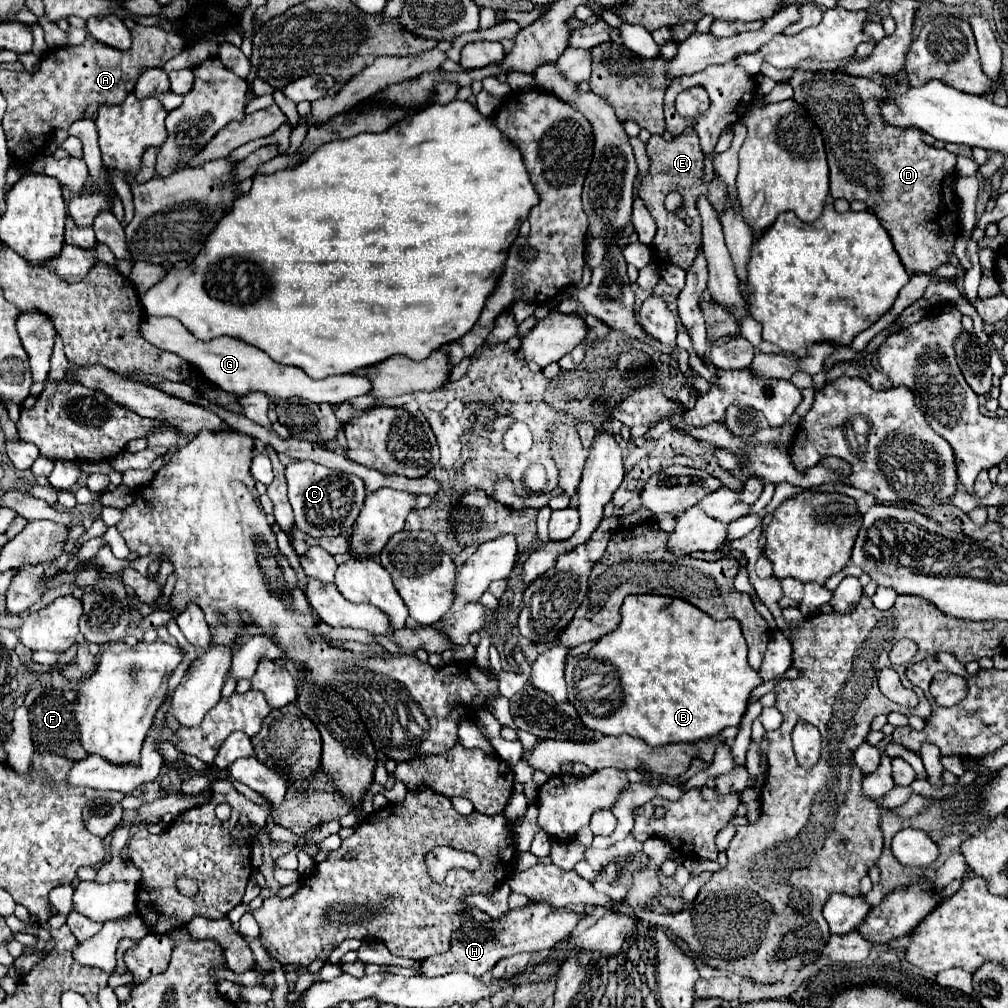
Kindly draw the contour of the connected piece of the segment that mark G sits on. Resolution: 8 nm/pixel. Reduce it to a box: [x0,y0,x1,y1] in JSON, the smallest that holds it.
[141,316,371,404]

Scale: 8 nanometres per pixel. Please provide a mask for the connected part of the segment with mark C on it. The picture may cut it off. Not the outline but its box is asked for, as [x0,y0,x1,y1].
[285,460,365,538]

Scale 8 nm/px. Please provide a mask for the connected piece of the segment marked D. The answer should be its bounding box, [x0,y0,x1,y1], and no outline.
[789,68,959,274]

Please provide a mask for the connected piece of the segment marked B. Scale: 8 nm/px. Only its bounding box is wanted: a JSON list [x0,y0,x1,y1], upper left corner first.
[565,594,763,748]

